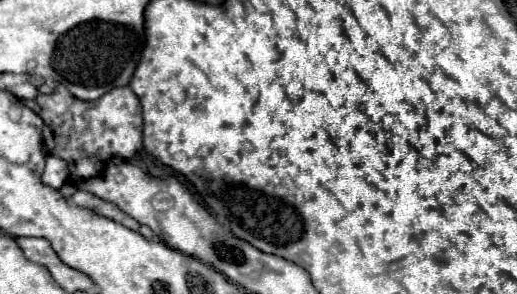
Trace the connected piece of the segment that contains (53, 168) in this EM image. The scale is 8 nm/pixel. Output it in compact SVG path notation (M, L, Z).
M50 155L46 161L46 169L42 173L42 181L54 189L60 189L62 183L68 179L68 163L56 155Z

